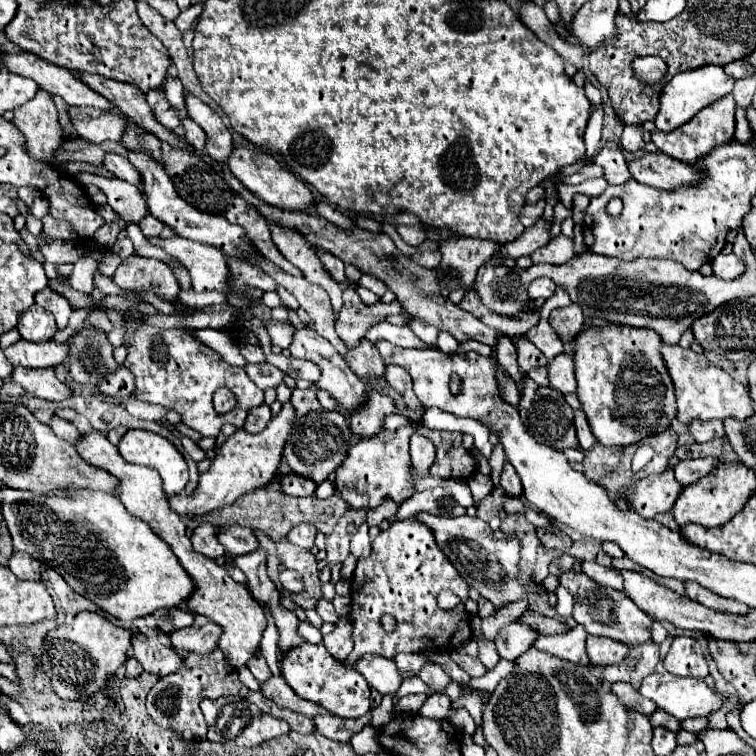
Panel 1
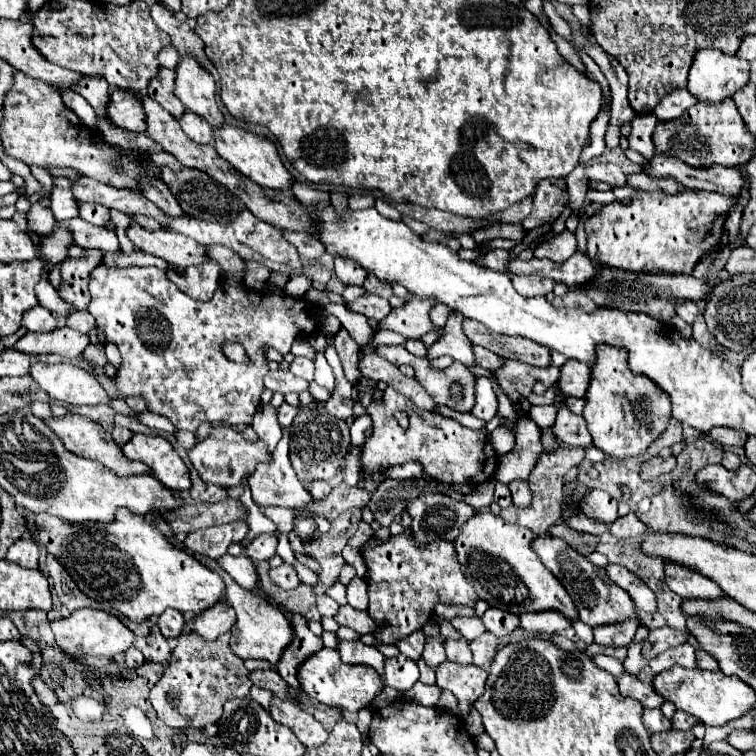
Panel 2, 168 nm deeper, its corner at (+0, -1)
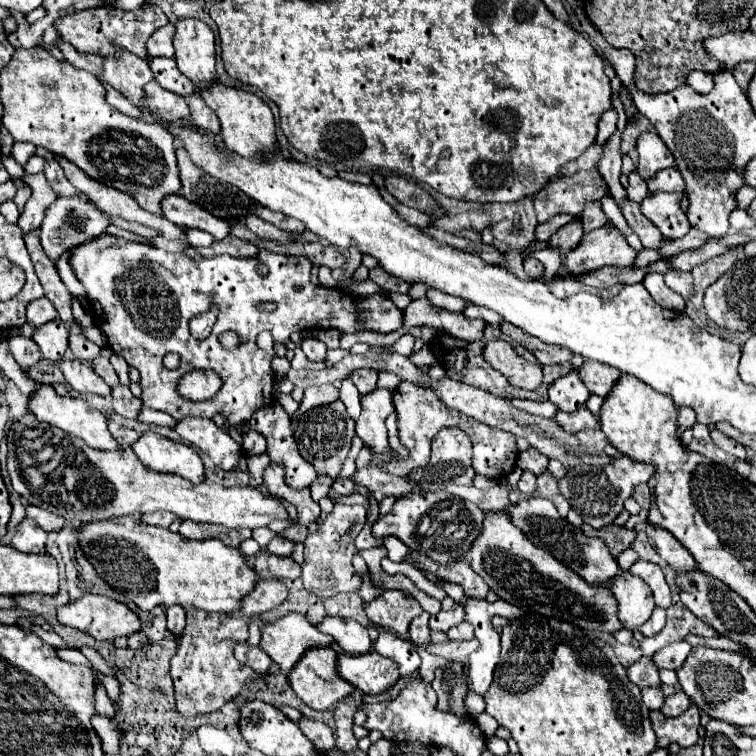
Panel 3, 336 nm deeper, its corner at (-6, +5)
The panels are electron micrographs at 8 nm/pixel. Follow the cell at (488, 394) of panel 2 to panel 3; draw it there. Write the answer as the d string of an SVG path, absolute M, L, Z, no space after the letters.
M509 400L513 406L529 412L529 414L537 414L537 416L547 416L547 418L553 418L559 408L553 404L553 402L543 402L543 404L531 404L527 400Z

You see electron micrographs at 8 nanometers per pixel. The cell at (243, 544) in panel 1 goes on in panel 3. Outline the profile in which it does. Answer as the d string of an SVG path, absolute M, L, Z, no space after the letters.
M275 536L269 546L267 546L267 552L269 554L277 554L277 556L291 556L293 554L293 548L295 548L295 542L283 538L283 536Z

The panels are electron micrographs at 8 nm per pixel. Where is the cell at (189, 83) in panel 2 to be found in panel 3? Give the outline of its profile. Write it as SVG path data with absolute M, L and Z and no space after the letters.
M181 18L175 24L175 60L179 70L197 86L203 88L215 74L215 38L213 30L197 18Z

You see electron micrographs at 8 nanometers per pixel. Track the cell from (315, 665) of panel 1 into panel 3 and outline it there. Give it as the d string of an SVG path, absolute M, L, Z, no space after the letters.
M375 650L361 656L339 654L337 668L343 680L363 690L365 694L381 694L401 678L399 666L391 658L385 658Z

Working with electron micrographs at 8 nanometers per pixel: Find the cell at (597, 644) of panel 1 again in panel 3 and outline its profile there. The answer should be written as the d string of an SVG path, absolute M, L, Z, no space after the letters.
M621 570L619 576L609 582L609 588L619 602L619 620L623 628L637 628L651 618L655 602L651 588L639 576Z

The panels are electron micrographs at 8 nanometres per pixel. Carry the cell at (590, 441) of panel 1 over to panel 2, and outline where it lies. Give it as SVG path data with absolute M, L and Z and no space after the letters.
M559 408L553 430L559 442L569 446L591 446L591 434L587 432L583 416L573 414L567 408Z

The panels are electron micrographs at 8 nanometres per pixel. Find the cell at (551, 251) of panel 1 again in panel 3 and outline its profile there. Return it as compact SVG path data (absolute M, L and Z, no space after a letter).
M573 220L573 222L561 226L551 236L551 246L557 246L561 250L561 254L565 256L567 252L571 252L571 248L575 248L575 244L579 244L583 234L585 232L583 232L583 226L581 226L581 220Z

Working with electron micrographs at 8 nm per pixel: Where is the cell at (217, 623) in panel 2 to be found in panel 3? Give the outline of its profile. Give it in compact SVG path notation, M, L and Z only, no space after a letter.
M261 580L247 600L243 600L243 608L239 616L249 618L253 614L261 614L267 610L275 610L287 598L287 586L279 580Z

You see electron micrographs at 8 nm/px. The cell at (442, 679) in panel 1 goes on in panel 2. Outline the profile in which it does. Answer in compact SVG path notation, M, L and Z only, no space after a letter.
M427 636L427 644L425 644L425 650L423 650L423 660L431 670L437 670L441 666L441 662L447 660L443 644L439 640Z

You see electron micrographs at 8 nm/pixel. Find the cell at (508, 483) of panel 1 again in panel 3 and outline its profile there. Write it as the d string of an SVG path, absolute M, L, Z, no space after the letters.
M523 472L517 488L523 492L523 494L531 494L535 490L535 474L533 472Z

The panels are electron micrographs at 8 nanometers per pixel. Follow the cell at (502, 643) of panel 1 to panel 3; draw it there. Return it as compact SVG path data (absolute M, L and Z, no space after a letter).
M483 712L483 714L479 714L477 718L475 718L475 722L477 722L477 726L481 728L481 732L489 738L489 736L493 736L495 734L495 730L499 728L499 724L487 714L487 712Z

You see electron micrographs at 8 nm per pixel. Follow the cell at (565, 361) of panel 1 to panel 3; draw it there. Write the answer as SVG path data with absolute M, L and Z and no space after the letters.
M585 360L583 368L579 370L579 376L583 378L585 386L597 394L597 396L607 396L611 392L611 388L615 386L615 382L619 380L621 372L609 364L601 364L595 360Z

